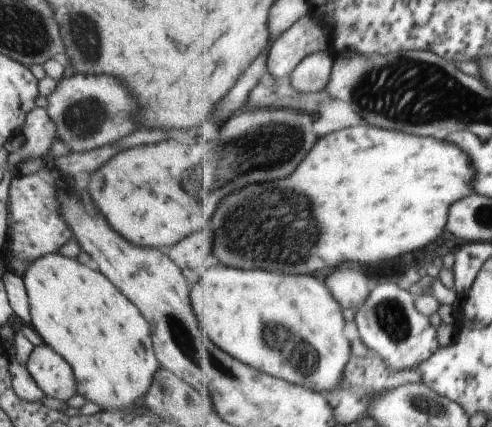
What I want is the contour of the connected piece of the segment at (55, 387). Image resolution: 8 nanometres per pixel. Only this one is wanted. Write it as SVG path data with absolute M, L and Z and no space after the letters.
M33 346L26 366L45 395L66 401L78 394L71 366L51 346Z

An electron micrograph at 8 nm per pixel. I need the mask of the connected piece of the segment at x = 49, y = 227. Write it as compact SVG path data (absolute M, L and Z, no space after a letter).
M16 174L11 180L9 187L8 200L8 230L6 230L6 245L10 246L10 250L14 254L9 256L16 256L20 258L20 262L32 262L44 254L52 254L58 252L58 248L68 242L68 238L72 236L68 224L60 218L60 210L58 210L58 198L56 198L56 190L54 190L54 183L39 174Z

